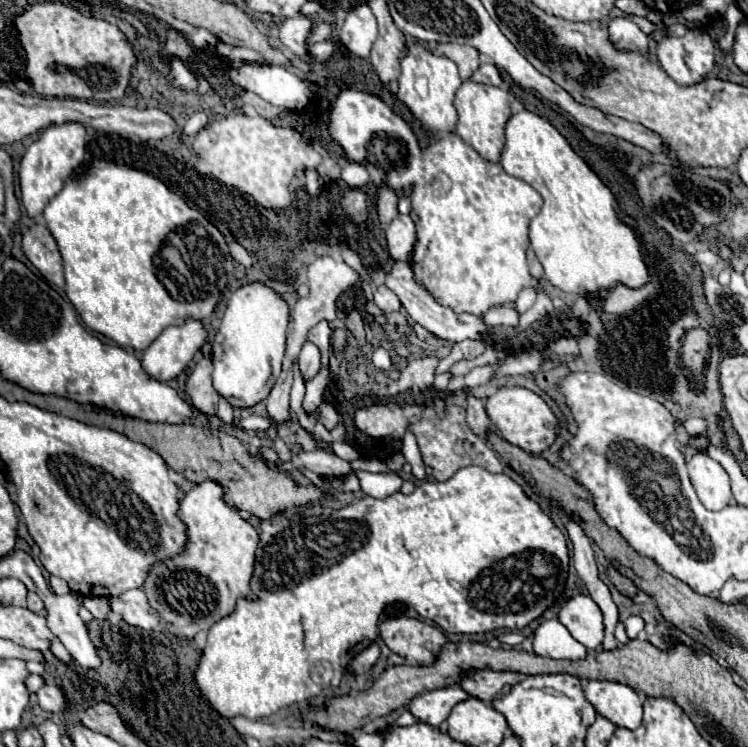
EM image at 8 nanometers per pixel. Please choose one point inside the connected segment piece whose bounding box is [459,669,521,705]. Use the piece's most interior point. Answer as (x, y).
(485, 685)

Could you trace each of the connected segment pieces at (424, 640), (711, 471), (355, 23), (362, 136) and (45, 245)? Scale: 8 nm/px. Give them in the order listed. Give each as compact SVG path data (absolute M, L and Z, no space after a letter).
M404 615L381 621L379 635L393 653L413 665L433 663L447 641L437 627Z
M695 453L687 463L687 469L701 503L709 511L719 511L731 503L729 475L715 459L705 453Z
M359 3L347 13L345 25L339 33L341 43L355 55L367 59L371 45L377 39L377 23L367 3Z
M343 91L333 109L331 109L331 119L329 119L329 131L333 141L337 141L345 155L351 161L359 161L363 163L363 147L367 147L367 143L373 137L373 131L393 131L397 133L397 117L379 97L369 95L369 93L359 93L359 91Z
M33 225L23 235L23 253L35 265L35 269L53 285L65 287L63 263L53 235L45 225Z

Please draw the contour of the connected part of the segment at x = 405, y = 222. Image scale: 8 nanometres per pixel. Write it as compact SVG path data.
M397 215L387 227L387 247L395 261L411 261L411 253L417 241L417 227L409 215Z

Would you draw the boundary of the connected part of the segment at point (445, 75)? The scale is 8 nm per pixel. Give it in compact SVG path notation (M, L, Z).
M413 41L407 43L407 53L401 59L401 75L399 75L399 91L397 97L411 109L411 113L433 131L455 131L457 111L453 107L455 91L459 89L461 79L457 67L451 59L435 55L431 49Z

